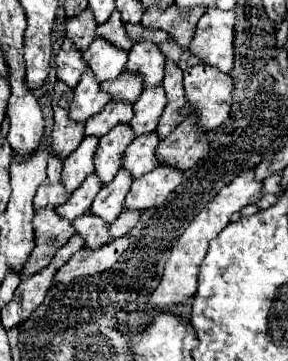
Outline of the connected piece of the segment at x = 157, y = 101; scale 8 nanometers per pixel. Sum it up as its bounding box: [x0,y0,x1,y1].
[130,86,166,136]

